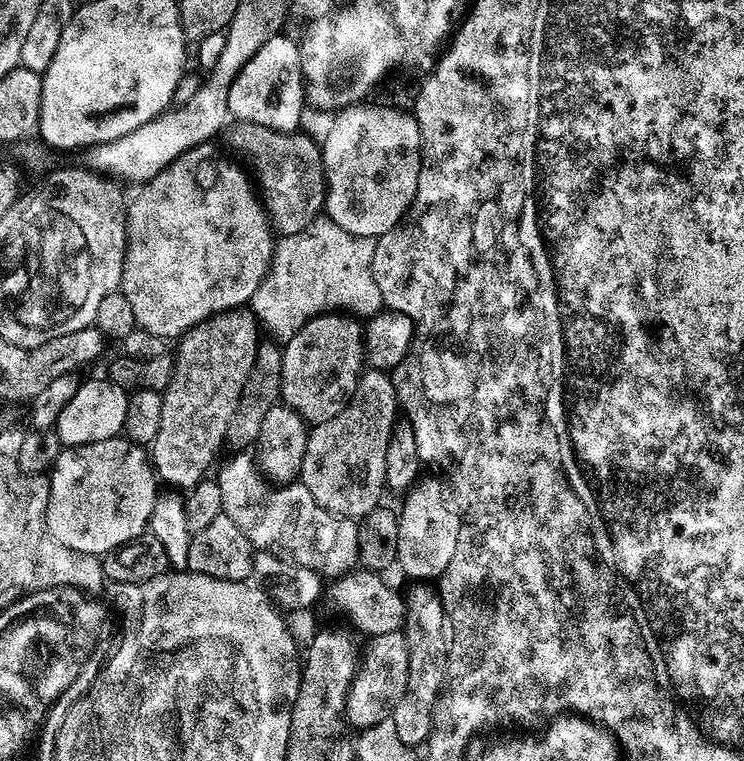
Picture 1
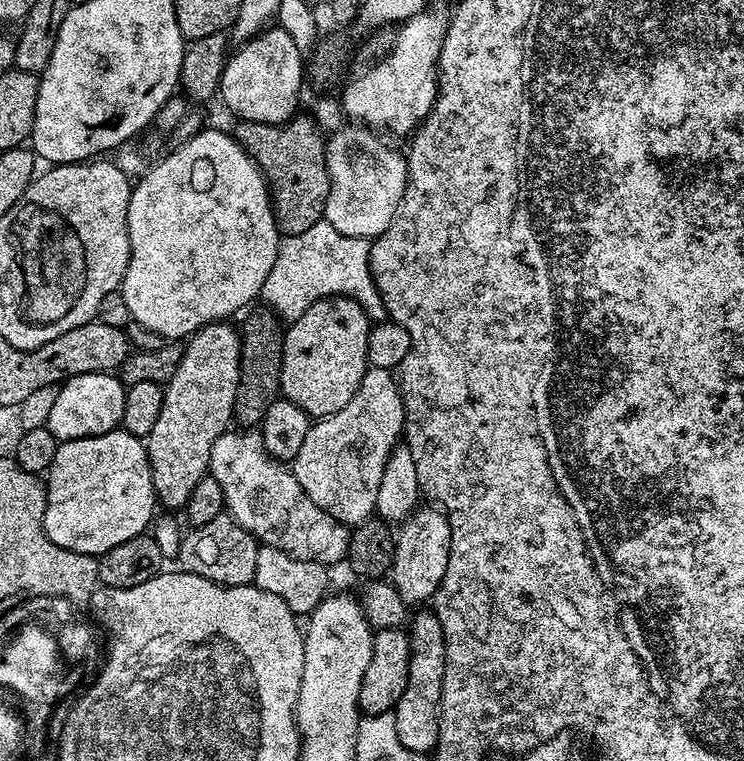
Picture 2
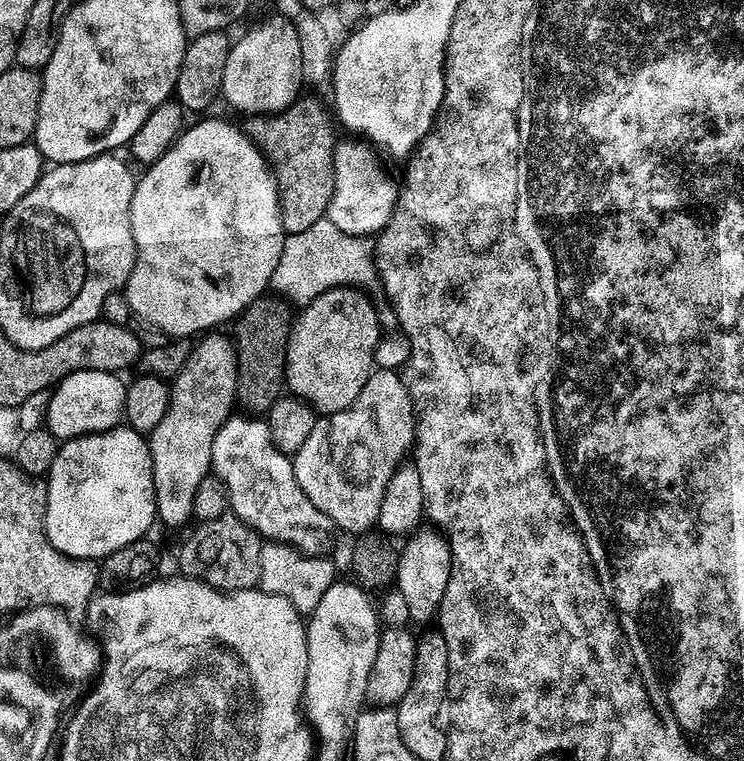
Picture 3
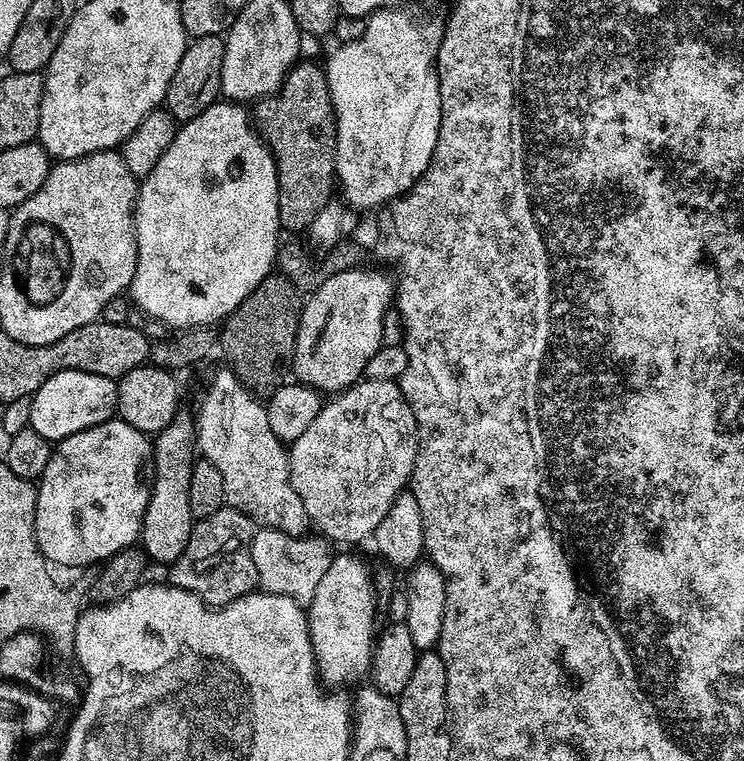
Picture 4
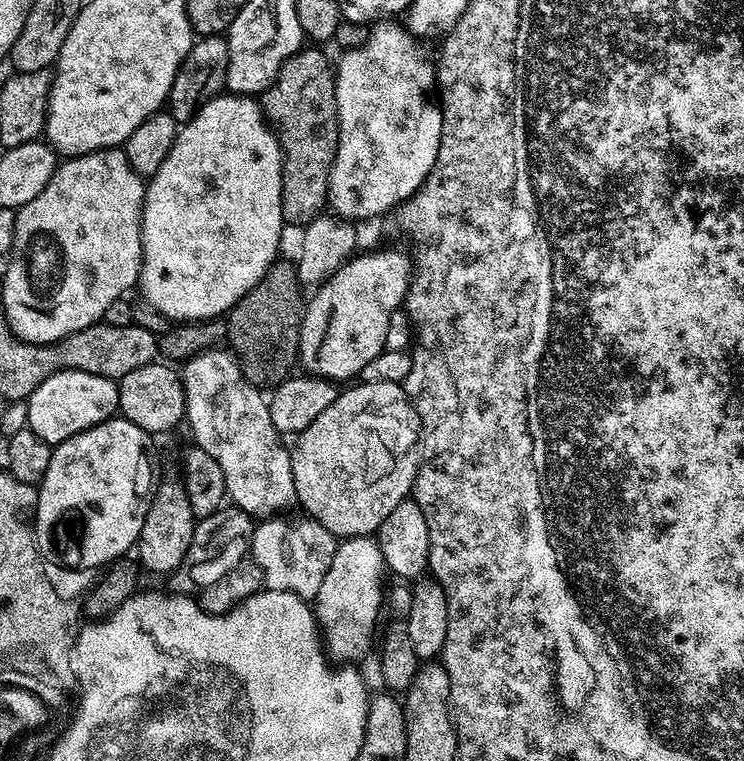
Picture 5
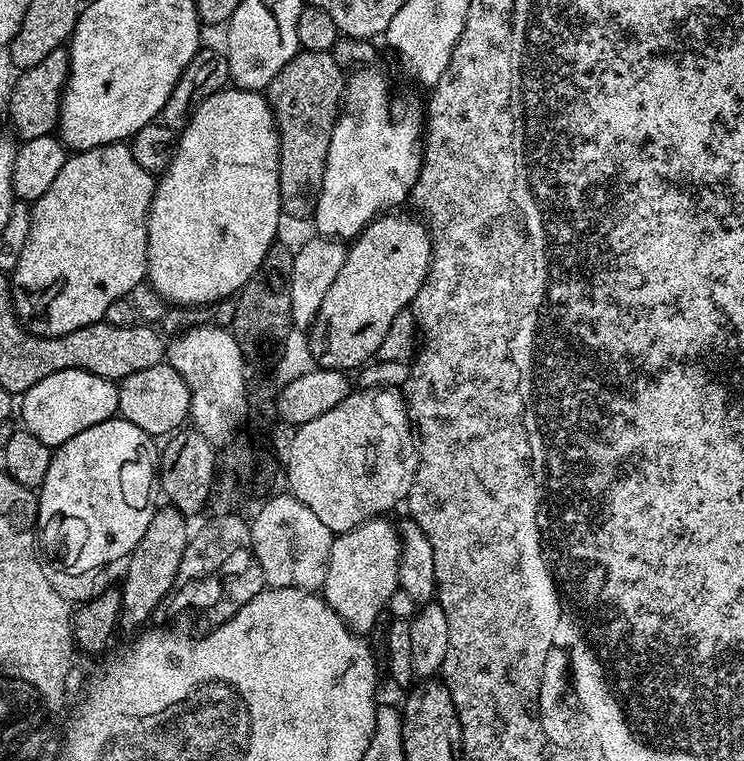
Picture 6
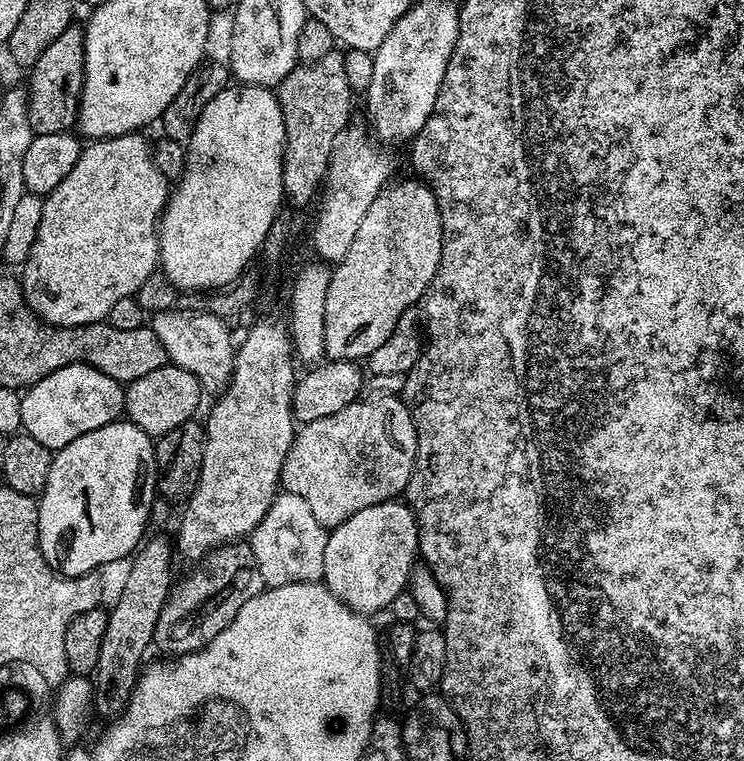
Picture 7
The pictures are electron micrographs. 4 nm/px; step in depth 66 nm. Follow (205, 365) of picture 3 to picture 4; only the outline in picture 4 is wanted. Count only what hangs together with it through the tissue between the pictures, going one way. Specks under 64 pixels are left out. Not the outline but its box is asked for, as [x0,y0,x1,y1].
[139,410,196,566]

